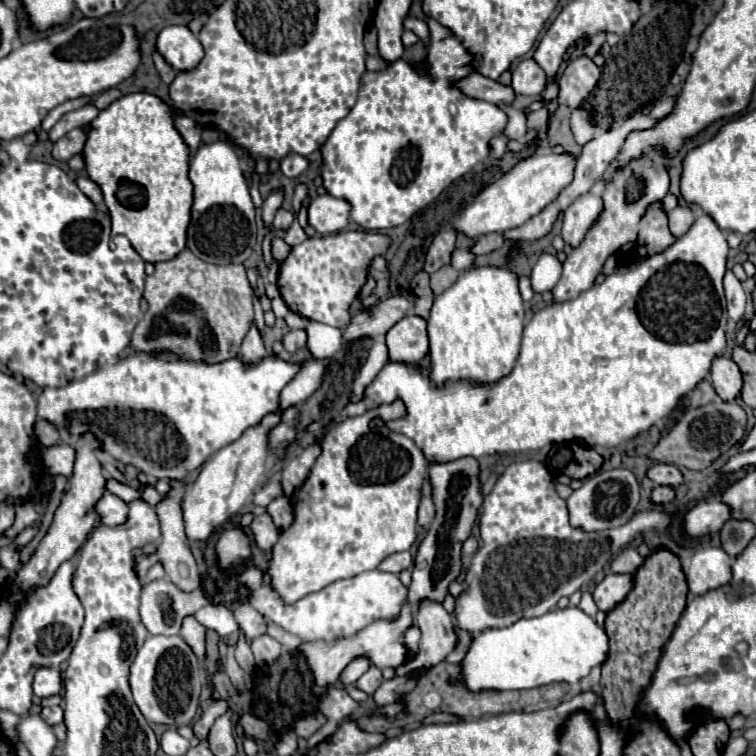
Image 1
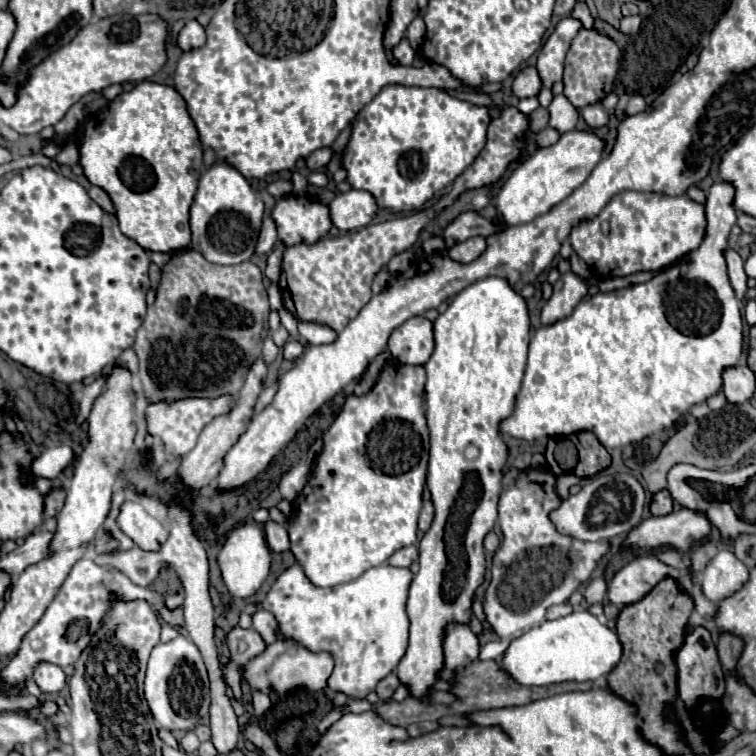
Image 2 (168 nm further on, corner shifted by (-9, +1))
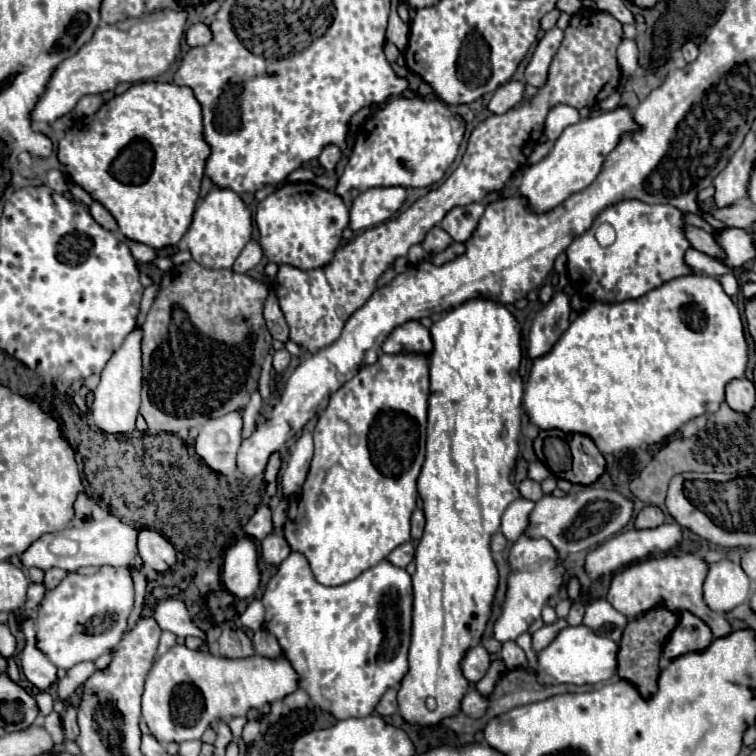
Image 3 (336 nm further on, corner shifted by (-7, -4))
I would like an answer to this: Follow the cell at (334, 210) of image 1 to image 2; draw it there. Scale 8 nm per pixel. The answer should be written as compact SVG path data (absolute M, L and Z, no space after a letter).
M350 190L338 194L330 202L330 216L336 228L340 230L358 230L368 226L378 212L374 196L366 190Z

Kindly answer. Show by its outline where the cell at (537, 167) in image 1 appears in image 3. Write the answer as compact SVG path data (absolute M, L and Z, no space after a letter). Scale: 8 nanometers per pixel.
M618 107L608 113L598 113L594 117L582 119L576 125L566 127L564 133L556 139L552 151L542 161L526 167L516 195L526 199L528 209L532 213L552 211L554 207L564 203L572 193L578 193L584 187L588 187L596 179L606 155L618 145L620 135L636 129L638 125L634 123L626 107Z

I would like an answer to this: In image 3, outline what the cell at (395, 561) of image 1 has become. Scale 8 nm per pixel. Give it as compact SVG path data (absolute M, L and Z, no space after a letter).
M404 543L400 547L396 547L390 555L388 555L388 561L396 567L406 567L410 561L414 559L414 545L412 543Z

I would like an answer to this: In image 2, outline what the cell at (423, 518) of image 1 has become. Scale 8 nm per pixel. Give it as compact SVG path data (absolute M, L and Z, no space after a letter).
M426 500L426 502L424 502L424 506L422 506L422 512L420 512L418 528L420 528L422 532L426 532L426 530L430 528L430 524L432 524L432 518L434 518L434 506L432 506L432 502L430 502L430 500Z

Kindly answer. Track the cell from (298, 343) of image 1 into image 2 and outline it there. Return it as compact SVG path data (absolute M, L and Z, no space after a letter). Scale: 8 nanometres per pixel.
M288 340L288 342L284 344L284 352L282 352L282 356L284 356L286 360L296 360L302 352L304 352L304 348L302 348L300 342L296 342L296 340Z

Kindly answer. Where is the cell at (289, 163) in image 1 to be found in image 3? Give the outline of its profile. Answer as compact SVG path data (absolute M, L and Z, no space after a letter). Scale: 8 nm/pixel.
M332 145L332 147L326 147L326 149L320 153L318 161L320 161L320 165L322 165L326 171L334 171L336 163L340 161L340 157L342 157L340 149L338 149L336 145Z

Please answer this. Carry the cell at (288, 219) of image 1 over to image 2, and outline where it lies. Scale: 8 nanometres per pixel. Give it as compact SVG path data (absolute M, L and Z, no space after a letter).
M312 194L282 196L274 204L270 216L276 222L278 238L284 246L296 246L300 242L314 244L332 228L330 208Z

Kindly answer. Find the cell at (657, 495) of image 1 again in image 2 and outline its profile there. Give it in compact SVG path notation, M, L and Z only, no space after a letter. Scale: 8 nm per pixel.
M660 490L658 494L652 496L650 512L652 512L652 516L666 516L672 512L672 498L670 498L668 490Z

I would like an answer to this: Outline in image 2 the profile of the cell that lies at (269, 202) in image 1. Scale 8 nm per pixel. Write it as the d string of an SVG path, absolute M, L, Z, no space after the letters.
M266 218L262 222L262 228L260 228L260 236L258 236L258 244L256 244L256 254L268 254L268 252L272 252L276 240L278 240L278 234L276 234L274 220Z

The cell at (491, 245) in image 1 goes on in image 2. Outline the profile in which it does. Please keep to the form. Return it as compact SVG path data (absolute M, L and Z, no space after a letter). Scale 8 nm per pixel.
M474 236L474 238L468 238L466 242L458 242L454 244L452 248L448 248L448 256L456 262L472 262L476 260L486 248L486 238L484 236Z

